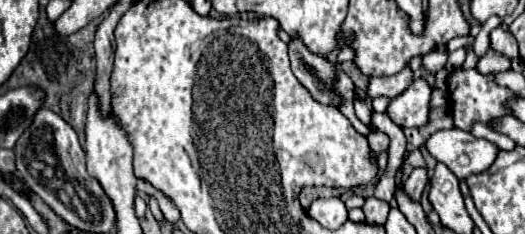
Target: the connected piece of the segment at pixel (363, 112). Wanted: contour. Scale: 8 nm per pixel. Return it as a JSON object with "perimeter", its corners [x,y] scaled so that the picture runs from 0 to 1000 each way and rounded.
{"perimeter":[[[676,406],[676,415],[672,415],[672,449],[676,449],[680,500],[684,500],[707,560],[718,560],[718,551],[710,543],[710,526],[707,526],[707,449],[703,449],[703,432],[699,432],[699,423],[684,423],[684,415]]]}

